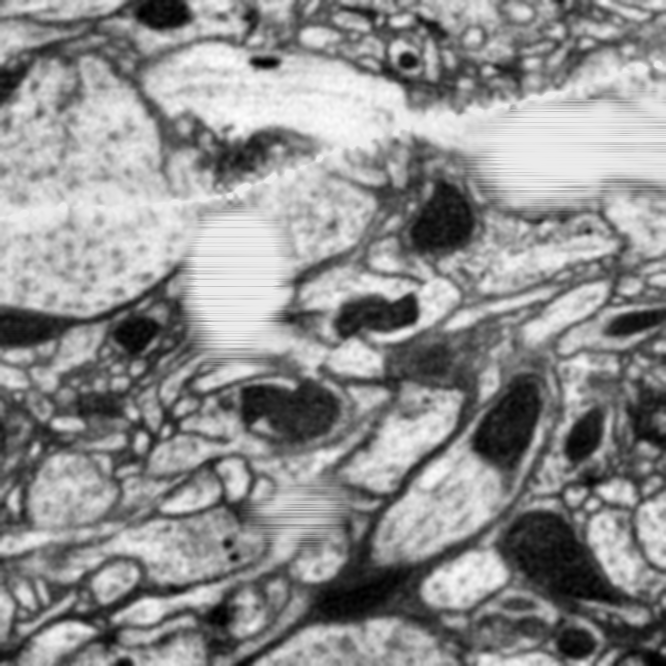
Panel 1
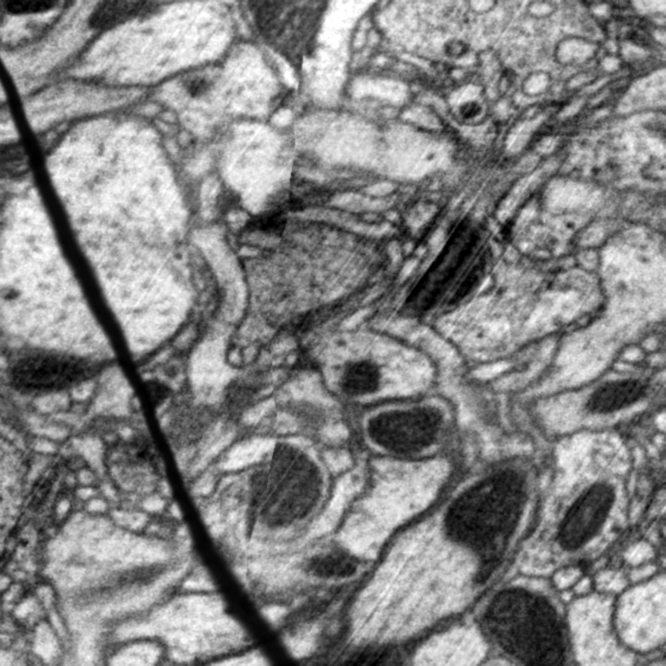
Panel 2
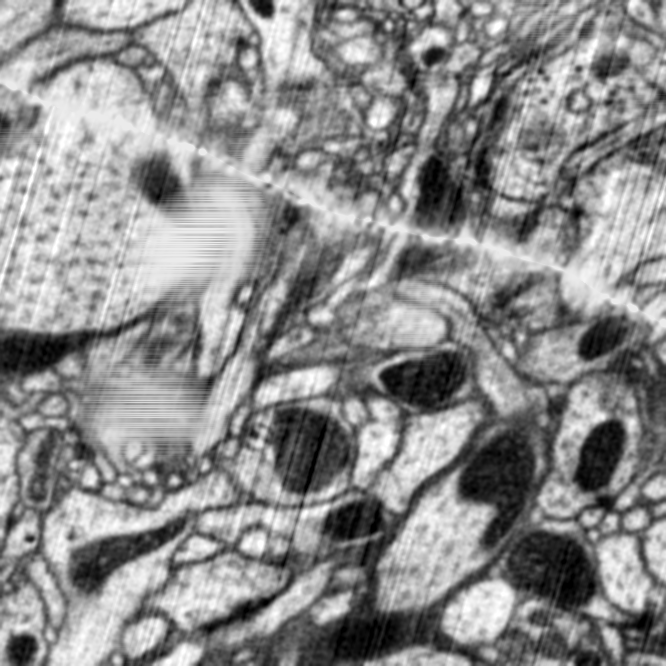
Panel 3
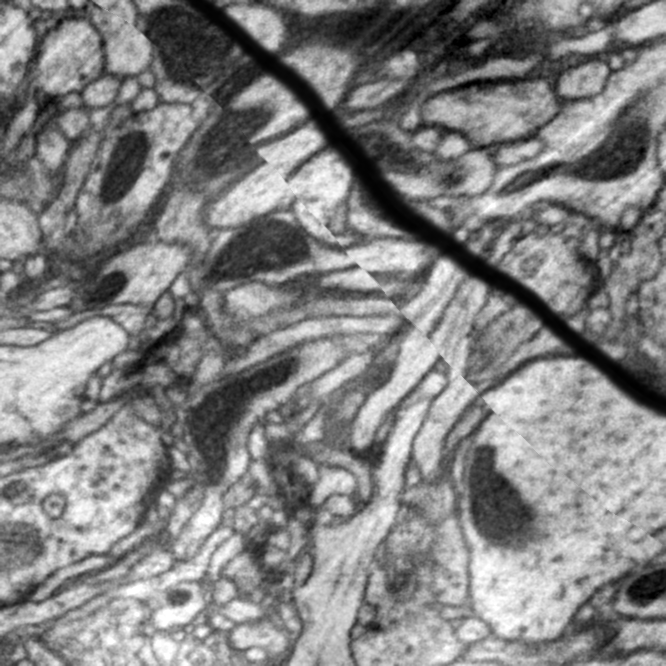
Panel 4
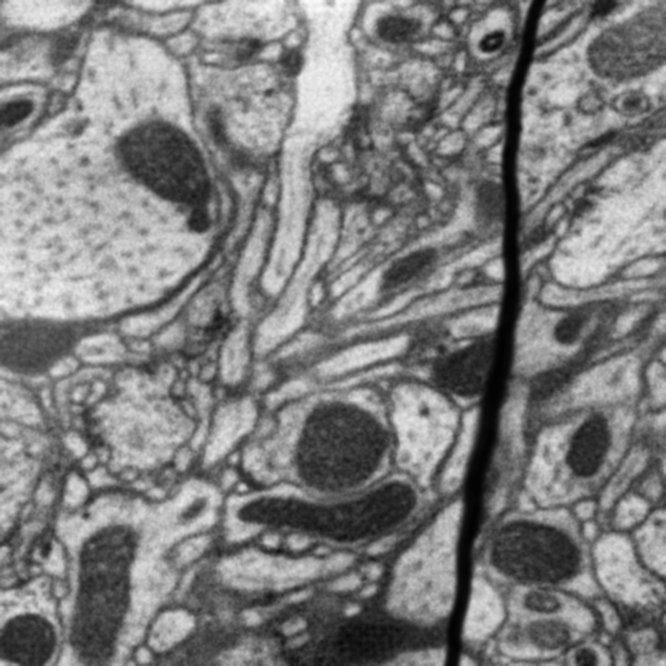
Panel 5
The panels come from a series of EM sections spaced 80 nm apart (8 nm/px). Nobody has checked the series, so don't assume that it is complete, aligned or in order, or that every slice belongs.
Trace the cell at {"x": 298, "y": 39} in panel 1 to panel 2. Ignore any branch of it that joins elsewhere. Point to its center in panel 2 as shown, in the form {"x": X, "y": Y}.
{"x": 393, "y": 92}

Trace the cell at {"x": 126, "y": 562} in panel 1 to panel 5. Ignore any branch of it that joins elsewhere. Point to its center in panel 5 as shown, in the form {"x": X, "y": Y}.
{"x": 174, "y": 627}

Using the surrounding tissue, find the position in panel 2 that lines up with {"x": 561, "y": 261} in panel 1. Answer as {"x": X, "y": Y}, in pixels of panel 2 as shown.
{"x": 549, "y": 321}

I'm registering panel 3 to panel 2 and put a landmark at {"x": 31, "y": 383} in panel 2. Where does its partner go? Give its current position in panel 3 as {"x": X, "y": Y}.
{"x": 16, "y": 361}

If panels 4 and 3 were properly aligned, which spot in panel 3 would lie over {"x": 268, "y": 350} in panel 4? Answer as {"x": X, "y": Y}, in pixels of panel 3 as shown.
{"x": 409, "y": 287}

